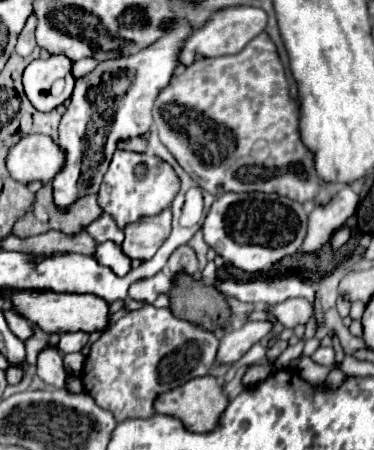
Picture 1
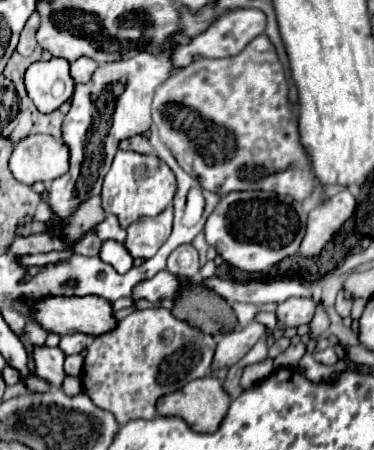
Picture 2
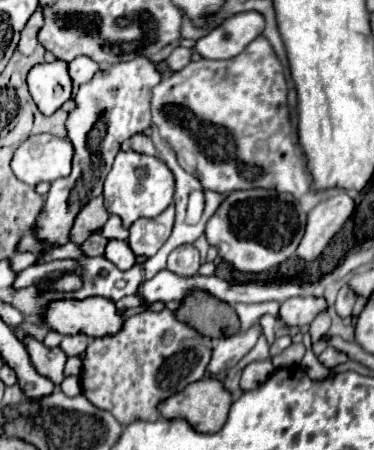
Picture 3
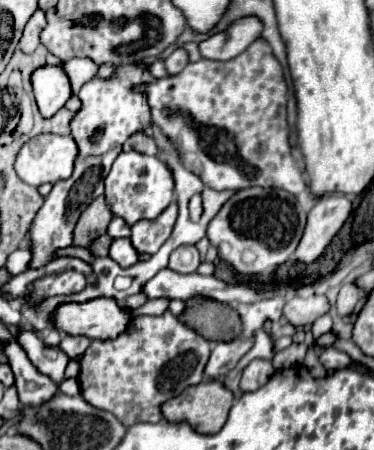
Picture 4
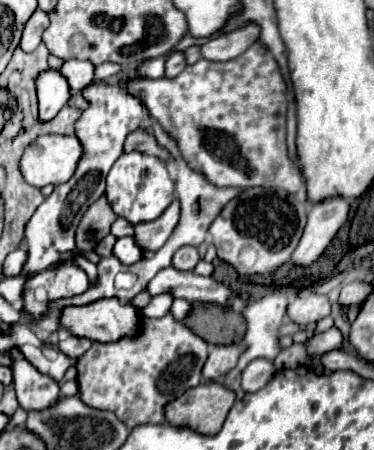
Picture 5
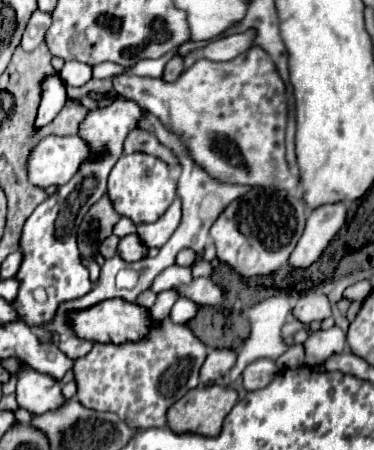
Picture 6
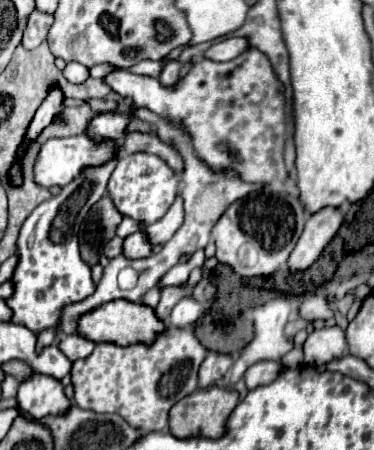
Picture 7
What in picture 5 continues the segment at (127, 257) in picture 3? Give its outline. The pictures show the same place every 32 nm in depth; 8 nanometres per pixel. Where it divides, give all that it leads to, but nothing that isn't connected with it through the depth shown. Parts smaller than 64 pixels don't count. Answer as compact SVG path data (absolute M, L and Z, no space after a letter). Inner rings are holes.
M126 236L126 238L118 238L114 248L112 248L112 254L114 258L118 258L124 266L130 266L134 262L138 262L142 258L142 250L134 244L134 238L132 236Z

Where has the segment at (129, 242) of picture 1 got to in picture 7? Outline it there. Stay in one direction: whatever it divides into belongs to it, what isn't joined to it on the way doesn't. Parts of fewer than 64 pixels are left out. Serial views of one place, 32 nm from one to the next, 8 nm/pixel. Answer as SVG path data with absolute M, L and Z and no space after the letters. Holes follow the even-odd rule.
M176 196L174 204L168 208L168 212L154 224L146 224L146 226L140 226L140 230L146 234L148 242L154 244L154 246L160 246L160 244L166 244L174 232L182 226L184 222L184 208L182 208L182 198Z

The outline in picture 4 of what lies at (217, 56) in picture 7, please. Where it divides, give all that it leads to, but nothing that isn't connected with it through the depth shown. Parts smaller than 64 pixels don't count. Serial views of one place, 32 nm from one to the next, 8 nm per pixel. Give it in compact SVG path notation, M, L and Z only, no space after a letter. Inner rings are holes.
M244 16L234 20L226 30L210 34L198 44L200 54L208 60L230 60L242 54L262 34L262 20L258 16Z

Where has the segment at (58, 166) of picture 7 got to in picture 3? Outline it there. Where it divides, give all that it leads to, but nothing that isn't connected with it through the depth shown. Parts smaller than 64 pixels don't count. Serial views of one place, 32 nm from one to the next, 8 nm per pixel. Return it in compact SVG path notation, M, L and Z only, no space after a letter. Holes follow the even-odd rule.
M36 134L24 140L12 158L12 172L18 180L36 186L38 182L54 182L62 176L70 174L70 162L72 162L72 144L64 138L56 138L52 134Z

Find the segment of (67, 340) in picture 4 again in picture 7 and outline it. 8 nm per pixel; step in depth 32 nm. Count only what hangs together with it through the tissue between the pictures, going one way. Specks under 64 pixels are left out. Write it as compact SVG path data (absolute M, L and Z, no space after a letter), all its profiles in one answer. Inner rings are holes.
M72 334L72 336L66 336L64 340L60 340L58 348L60 348L72 362L76 362L76 360L80 360L80 358L84 358L84 356L88 356L88 354L92 352L94 342L82 338L82 336L78 336L78 334Z

